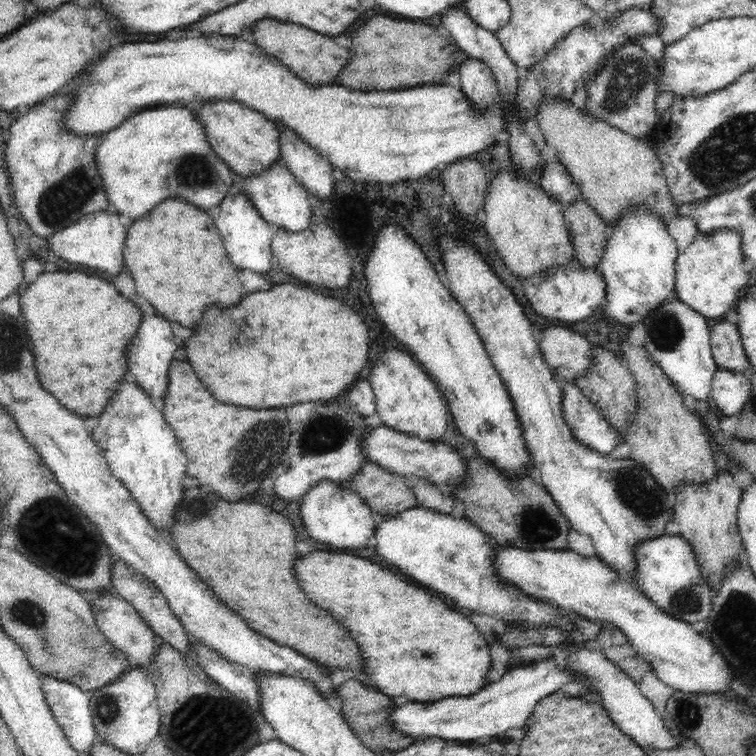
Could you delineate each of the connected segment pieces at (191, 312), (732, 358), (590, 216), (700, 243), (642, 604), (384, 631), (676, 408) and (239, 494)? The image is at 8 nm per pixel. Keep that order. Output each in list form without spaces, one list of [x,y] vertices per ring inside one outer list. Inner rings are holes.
[[[178,198],[164,200],[144,218],[136,220],[128,230],[128,240],[124,246],[126,266],[136,282],[136,292],[146,296],[146,300],[156,308],[158,314],[186,328],[198,326],[202,314],[210,306],[230,308],[236,306],[247,292],[238,282],[239,268],[230,260],[224,247],[215,220],[207,212]]]
[[[723,320],[711,330],[712,355],[718,370],[748,373],[751,370],[737,324]]]
[[[582,198],[569,205],[564,210],[565,224],[573,245],[573,258],[580,266],[598,266],[601,262],[604,248],[607,246],[609,229],[606,223]]]
[[[720,230],[712,235],[698,236],[694,243],[684,249],[676,259],[675,287],[677,298],[689,308],[701,314],[707,320],[716,320],[732,310],[738,302],[738,291],[746,286],[750,276],[747,270],[747,261],[741,254],[742,237],[736,230]]]
[[[494,543],[492,563],[498,577],[522,593],[552,603],[567,614],[602,620],[622,629],[636,654],[649,662],[664,684],[690,694],[720,694],[732,698],[732,690],[728,688],[736,682],[730,680],[732,672],[709,637],[696,632],[690,623],[660,610],[637,589],[630,576],[624,576],[598,557],[580,556],[571,550],[522,550]]]
[[[316,550],[298,560],[296,578],[316,606],[328,610],[352,633],[362,651],[366,678],[376,683],[384,695],[392,699],[406,696],[413,702],[432,703],[447,697],[472,696],[490,684],[486,676],[492,664],[490,646],[468,614],[448,608],[440,598],[414,586],[401,573],[399,576],[388,568],[384,570],[382,566],[346,551]]]
[[[628,339],[623,340],[621,344],[621,353],[622,358],[624,358],[624,362],[629,367],[634,380],[636,381],[636,392],[638,397],[638,410],[636,410],[636,414],[634,414],[634,418],[630,420],[630,426],[626,428],[626,442],[631,445],[631,454],[630,458],[634,459],[642,468],[645,468],[654,478],[658,485],[660,485],[660,489],[664,491],[664,493],[668,493],[673,496],[676,488],[679,485],[704,485],[708,483],[708,480],[712,480],[714,476],[716,476],[716,462],[714,461],[714,453],[712,453],[712,446],[710,445],[710,437],[708,433],[706,433],[702,420],[697,416],[697,413],[694,413],[684,405],[684,398],[677,391],[675,386],[672,386],[672,383],[668,380],[668,377],[665,376],[664,371],[656,364],[656,360],[654,360],[648,350],[646,348],[641,348],[640,346],[633,346]]]
[[[175,359],[170,365],[168,390],[164,394],[162,413],[169,427],[175,432],[182,452],[187,456],[186,475],[198,478],[202,488],[220,492],[217,495],[230,502],[242,500],[258,490],[260,482],[280,462],[281,454],[289,445],[291,436],[286,409],[252,410],[222,404],[198,378],[188,361]]]

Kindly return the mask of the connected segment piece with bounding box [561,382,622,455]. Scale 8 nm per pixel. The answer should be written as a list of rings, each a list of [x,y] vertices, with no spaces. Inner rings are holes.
[[[563,383],[562,410],[566,426],[584,446],[608,455],[619,444],[617,432],[574,383]]]

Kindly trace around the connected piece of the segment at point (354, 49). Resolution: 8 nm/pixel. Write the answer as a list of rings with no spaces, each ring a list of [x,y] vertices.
[[[390,14],[374,15],[354,30],[349,48],[352,56],[336,76],[336,82],[360,92],[444,84],[444,78],[467,58],[460,49],[447,34],[432,25],[410,19],[394,20]]]

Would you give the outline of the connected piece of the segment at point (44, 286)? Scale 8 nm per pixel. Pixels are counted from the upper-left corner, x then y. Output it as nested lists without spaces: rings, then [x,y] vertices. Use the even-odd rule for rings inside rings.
[[[44,272],[37,279],[20,288],[21,314],[26,316],[32,348],[36,354],[36,370],[42,386],[60,400],[60,404],[81,417],[99,416],[112,398],[122,376],[128,370],[126,346],[136,335],[142,312],[136,304],[120,296],[120,292],[106,280],[86,272]]]

